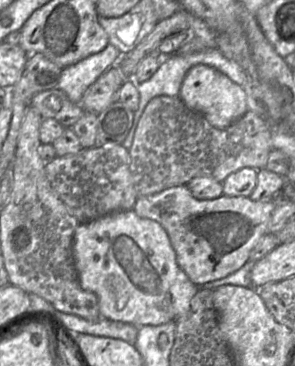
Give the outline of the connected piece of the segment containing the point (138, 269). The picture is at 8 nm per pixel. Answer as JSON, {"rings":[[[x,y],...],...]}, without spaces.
{"rings":[[[133,209],[79,223],[73,238],[73,258],[80,286],[97,296],[100,317],[104,319],[137,327],[177,321],[189,311],[190,302],[199,290],[179,267],[165,229],[152,219],[138,216]]]}

